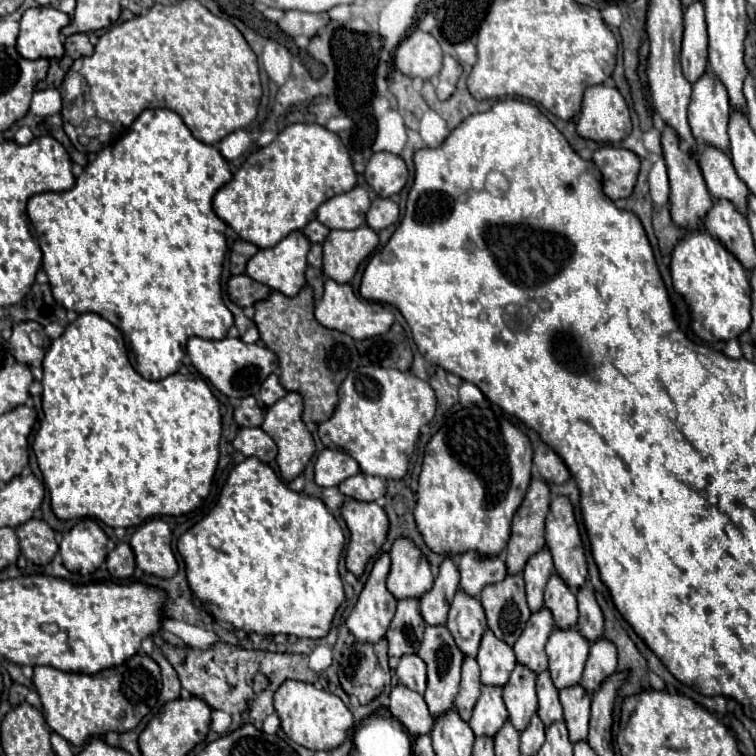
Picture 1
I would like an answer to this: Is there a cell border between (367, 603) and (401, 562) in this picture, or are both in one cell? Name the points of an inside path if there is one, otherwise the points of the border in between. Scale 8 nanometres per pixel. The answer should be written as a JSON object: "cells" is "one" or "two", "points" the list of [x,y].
{"cells":"two","points":[[389,553],[391,569],[386,587],[397,600]]}

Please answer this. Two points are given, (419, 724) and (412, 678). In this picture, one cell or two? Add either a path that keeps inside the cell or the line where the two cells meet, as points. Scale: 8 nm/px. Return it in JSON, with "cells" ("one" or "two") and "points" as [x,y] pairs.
{"cells":"two","points":[[400,684],[405,685],[406,687],[408,687],[408,689],[411,689],[412,691],[416,691],[416,693],[423,694]]}

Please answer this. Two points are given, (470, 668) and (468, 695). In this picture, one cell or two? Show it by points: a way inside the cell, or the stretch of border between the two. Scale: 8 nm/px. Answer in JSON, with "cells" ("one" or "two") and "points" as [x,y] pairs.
{"cells":"one","points":[[467,682]]}

